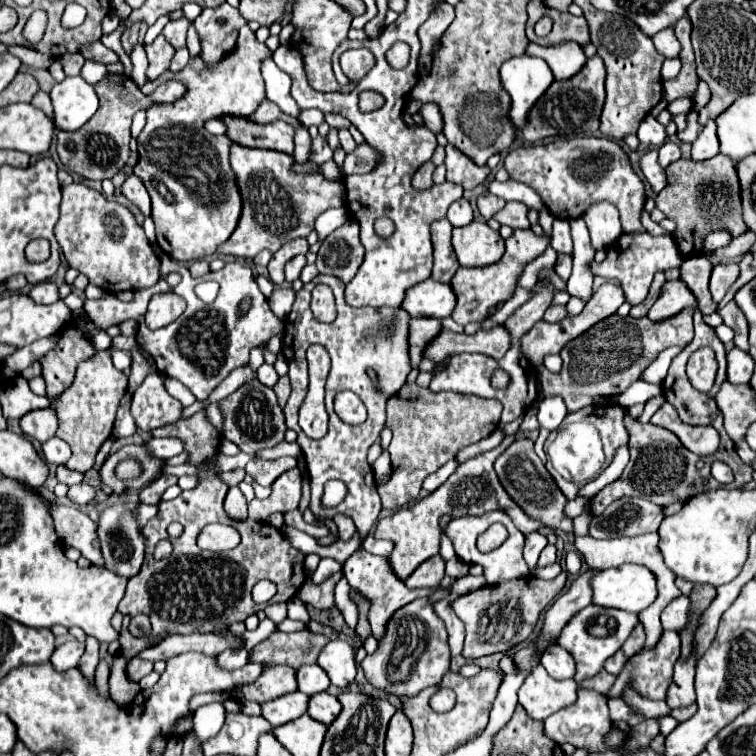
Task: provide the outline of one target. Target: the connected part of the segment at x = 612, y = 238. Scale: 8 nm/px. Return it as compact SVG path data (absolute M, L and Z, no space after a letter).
M598 202L590 206L582 218L588 224L594 250L610 248L622 234L618 210L614 206L608 206L608 202Z

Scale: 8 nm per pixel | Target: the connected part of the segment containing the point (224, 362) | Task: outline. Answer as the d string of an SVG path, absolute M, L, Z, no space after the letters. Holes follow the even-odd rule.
M164 254L164 258L160 258L160 272L162 272L162 278L160 278L160 280L158 280L158 282L156 282L156 284L154 284L154 286L150 286L150 288L144 288L144 290L136 290L136 292L134 292L134 298L132 298L132 300L130 300L130 302L120 302L120 300L118 300L118 298L114 298L114 296L110 296L110 294L108 294L108 296L106 296L106 298L100 298L100 300L86 300L86 302L84 302L84 310L86 310L86 314L88 314L88 316L90 316L90 318L92 318L92 322L94 322L94 324L96 324L96 326L100 326L100 328L102 328L102 330L106 330L106 328L108 328L108 326L116 326L116 324L120 324L120 322L122 322L122 320L126 320L126 318L134 318L134 320L136 320L136 322L138 322L138 336L136 336L136 340L138 340L138 344L140 344L140 346L142 346L142 348L144 348L144 350L146 350L146 352L150 352L150 354L154 354L154 360L155 360L155 364L158 370L160 370L160 372L162 372L162 374L164 374L164 376L168 376L168 378L176 378L176 380L180 380L180 382L182 382L182 384L184 384L184 386L188 386L188 388L190 388L190 392L192 392L192 394L194 394L194 396L196 396L196 398L198 398L198 400L204 400L204 398L206 398L206 396L208 396L208 394L210 394L210 392L212 392L212 390L214 390L214 388L216 388L216 386L218 386L218 384L220 384L220 382L222 382L222 380L224 380L224 378L226 378L226 376L228 376L228 374L230 374L230 372L232 372L232 370L234 370L234 368L240 368L240 366L246 366L246 364L248 364L248 352L250 352L250 350L252 350L252 348L256 348L256 346L260 346L260 344L266 344L266 342L268 342L268 340L270 340L270 338L272 338L272 336L274 336L274 334L276 334L276 332L278 332L278 330L280 330L280 328L282 328L282 324L280 324L280 318L276 318L276 316L274 316L274 312L272 312L272 310L270 310L270 306L268 306L268 302L266 302L266 296L264 296L264 294L262 294L262 292L260 292L260 290L258 290L258 286L256 286L256 282L254 282L254 276L252 276L252 270L250 270L250 268L248 268L248 266L244 266L244 264L240 264L240 262L230 262L230 264L226 264L226 266L224 266L224 268L222 268L222 270L218 270L218 272L208 272L208 274L206 274L206 276L204 276L204 278L192 278L192 276L190 276L190 270L188 270L188 266L186 266L186 264L180 264L180 262L176 262L176 260L172 260L172 258L168 258L168 256L166 256L166 254ZM168 272L180 272L180 274L182 274L182 282L180 282L180 284L178 284L178 286L176 286L176 288L174 288L174 290L172 290L172 288L170 288L170 286L168 286L168 284L166 284L166 276L168 276ZM202 280L216 280L216 282L220 282L220 294L218 294L218 298L216 298L216 300L214 300L214 302L212 302L212 304L204 304L204 302L202 302L202 300L200 300L200 298L196 298L196 294L194 294L194 286L196 286L196 284L198 284L198 282L202 282ZM170 290L172 290L172 292L174 292L174 294L178 294L178 296L182 296L182 298L184 298L184 300L186 300L186 304L188 304L188 308L186 308L186 312L184 312L184 314L182 314L182 316L180 316L180 318L178 318L178 320L176 320L176 322L172 322L172 324L170 324L170 326L164 326L164 328L160 328L160 330L150 330L150 328L146 328L146 324L144 324L144 312L146 312L146 306L148 306L148 302L150 302L150 298L152 298L152 296L154 296L154 294L162 294L162 292L170 292ZM244 298L250 298L250 308L248 308L248 312L244 312L244 314L240 314L240 304L242 304L242 300L244 300Z

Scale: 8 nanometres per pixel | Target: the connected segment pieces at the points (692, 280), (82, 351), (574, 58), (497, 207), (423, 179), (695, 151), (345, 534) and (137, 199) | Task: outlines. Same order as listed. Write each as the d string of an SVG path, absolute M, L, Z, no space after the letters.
M706 256L688 258L680 266L680 278L694 292L694 296L698 300L698 308L702 314L712 314L718 308L718 304L712 300L712 294L708 290L710 272L712 272L712 264L708 262Z
M76 324L64 326L64 334L60 336L58 346L40 360L42 376L46 380L46 392L50 400L60 396L74 382L76 366L82 360L94 356L94 352L96 350L80 336Z
M530 42L526 54L544 58L554 74L554 80L568 80L576 76L578 70L582 70L584 62L588 60L576 42L564 42L556 46L540 46Z
M488 192L478 198L478 210L486 220L492 218L496 212L500 212L504 206L506 206L506 200L502 200L502 198L494 196L494 194L488 194Z
M426 162L426 164L422 164L420 168L418 168L418 172L414 174L414 188L418 190L426 190L426 188L430 188L434 182L432 182L432 172L434 172L434 164L432 162Z
M708 120L700 136L692 144L692 160L708 160L716 156L718 150L718 136L716 136L716 120Z
M336 516L336 518L334 518L334 522L336 522L338 530L340 530L340 540L348 542L348 540L354 536L354 532L356 532L354 522L352 522L350 518L346 518L346 516Z
M134 174L122 184L122 194L132 202L136 204L144 216L150 216L150 196L144 188L144 184L140 182L140 178L136 178Z

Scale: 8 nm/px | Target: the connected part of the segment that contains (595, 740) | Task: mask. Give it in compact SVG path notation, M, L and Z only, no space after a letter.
M578 690L578 700L558 712L554 712L546 722L544 722L544 732L548 738L552 738L558 744L570 742L576 748L590 748L592 752L602 752L604 750L604 734L610 730L612 722L608 716L608 706L606 706L606 696L594 690Z

